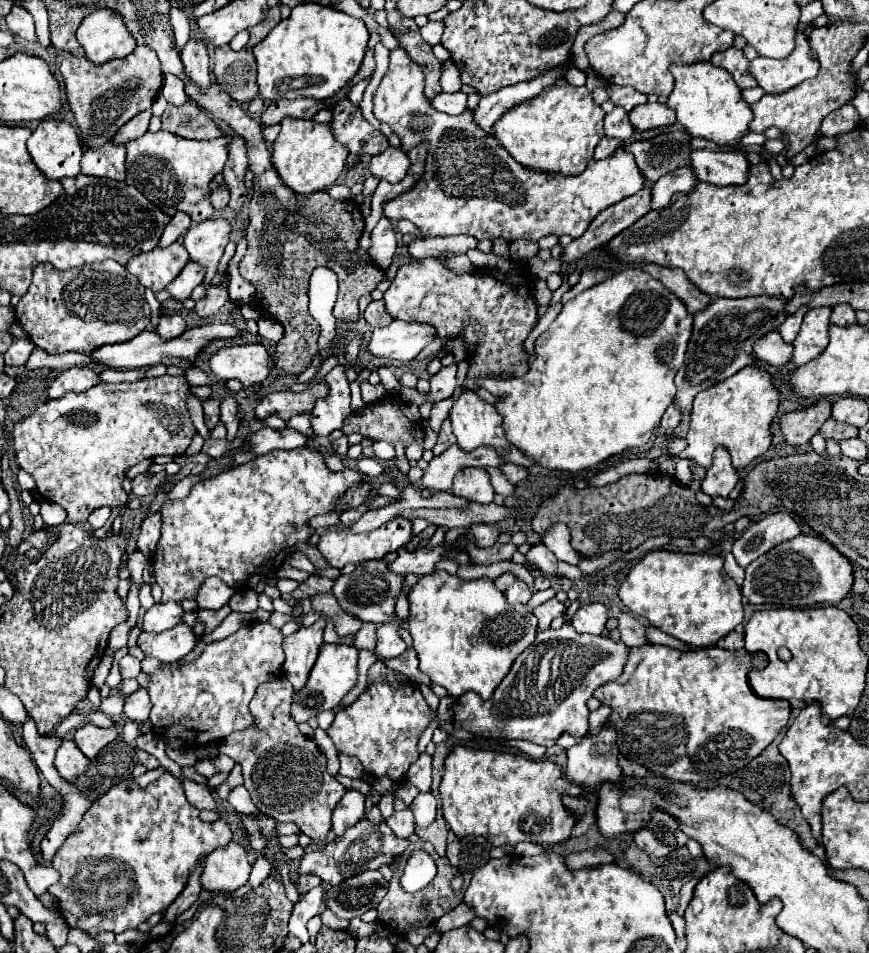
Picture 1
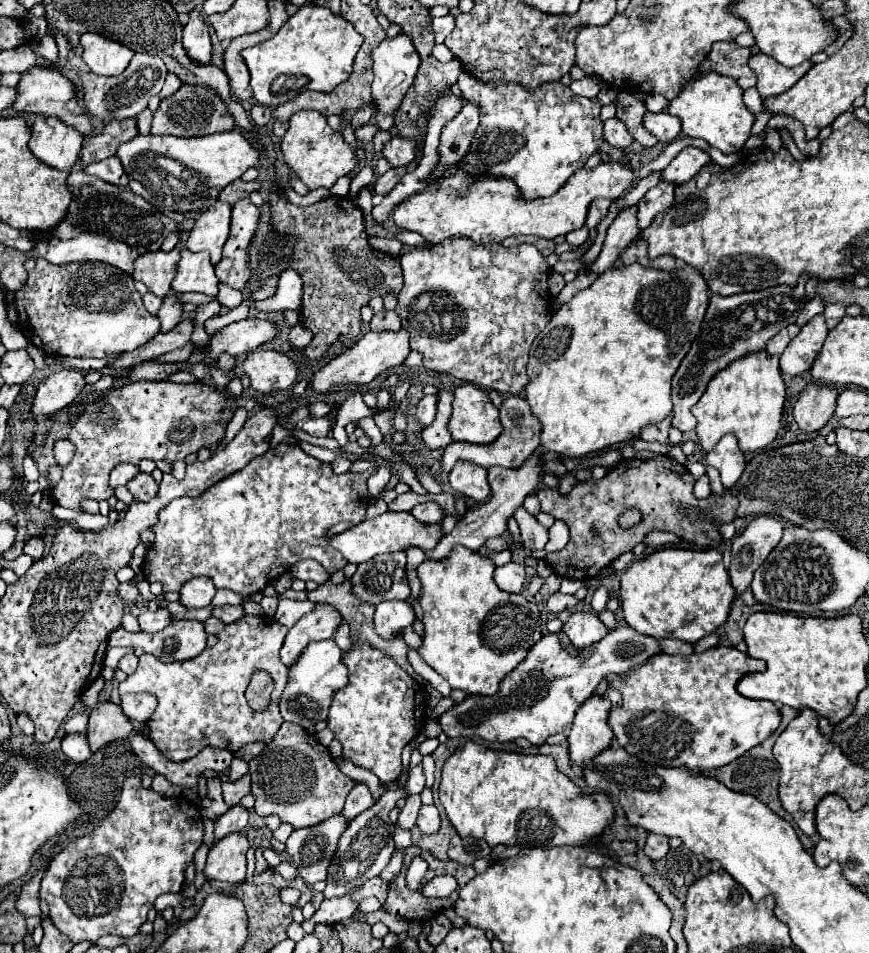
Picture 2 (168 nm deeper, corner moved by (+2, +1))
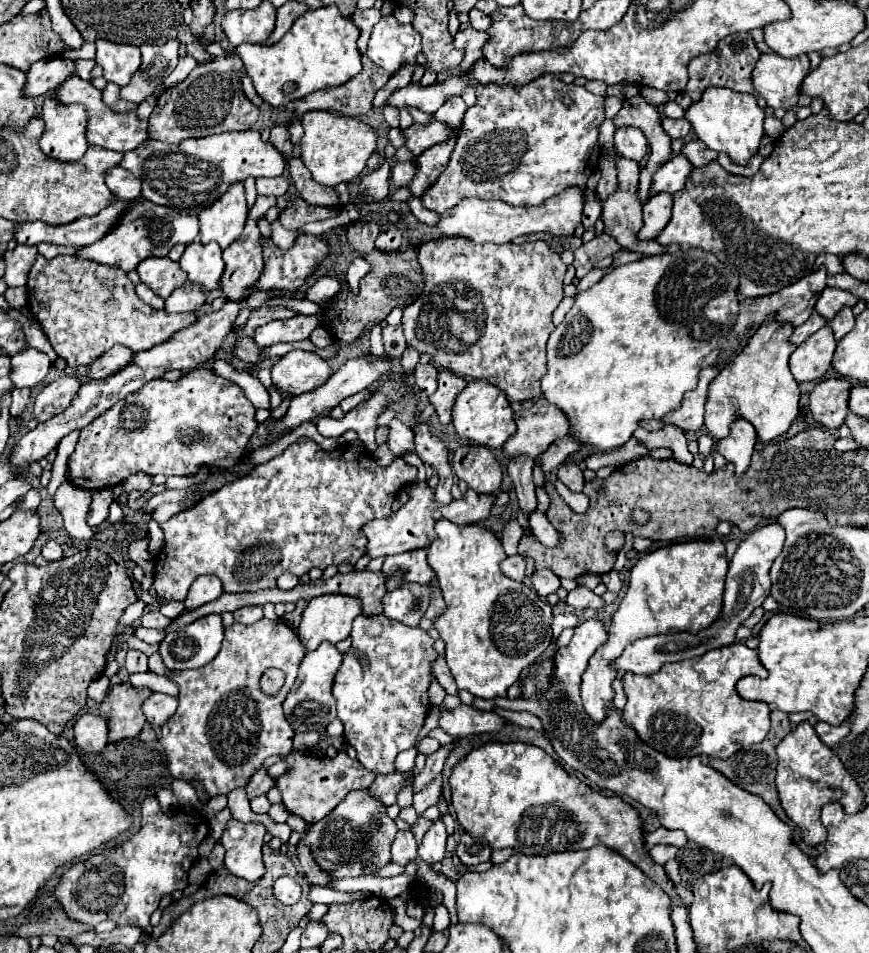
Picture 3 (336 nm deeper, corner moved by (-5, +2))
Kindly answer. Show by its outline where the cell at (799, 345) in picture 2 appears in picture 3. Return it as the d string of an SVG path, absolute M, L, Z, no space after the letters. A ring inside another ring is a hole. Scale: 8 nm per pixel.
M826 324L808 340L804 340L790 356L790 372L796 378L796 382L820 380L830 368L834 348L836 338L832 334L830 324Z

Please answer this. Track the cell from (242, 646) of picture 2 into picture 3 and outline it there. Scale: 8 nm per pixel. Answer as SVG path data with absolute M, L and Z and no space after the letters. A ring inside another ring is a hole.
M262 618L250 626L232 624L230 628L226 628L222 648L210 664L194 670L172 672L170 680L178 686L178 710L172 714L172 718L168 718L168 722L160 726L160 744L168 756L170 774L182 780L196 778L204 784L208 796L218 796L228 794L238 786L244 786L252 772L260 768L268 756L288 754L292 750L294 732L290 724L284 720L282 702L296 680L302 656L304 646L300 644L298 634L290 626L286 626L280 618L278 620ZM266 668L280 668L286 674L286 682L276 696L266 696L258 686L260 676Z

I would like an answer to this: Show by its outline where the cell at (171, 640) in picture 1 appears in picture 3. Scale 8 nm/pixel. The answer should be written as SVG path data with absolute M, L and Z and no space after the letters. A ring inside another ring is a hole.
M208 614L192 624L168 632L160 642L160 656L170 670L200 668L220 650L224 626L218 614Z

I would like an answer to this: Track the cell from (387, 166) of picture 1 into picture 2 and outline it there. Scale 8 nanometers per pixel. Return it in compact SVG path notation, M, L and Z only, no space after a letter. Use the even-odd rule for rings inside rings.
M395 135L389 143L385 143L383 157L391 163L391 167L409 165L415 159L415 141Z

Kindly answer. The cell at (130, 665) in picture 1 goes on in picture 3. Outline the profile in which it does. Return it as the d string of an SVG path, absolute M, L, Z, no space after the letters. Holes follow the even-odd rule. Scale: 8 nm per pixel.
M128 650L124 668L128 672L144 672L144 670L148 670L148 658L146 658L146 654L138 652L138 650Z

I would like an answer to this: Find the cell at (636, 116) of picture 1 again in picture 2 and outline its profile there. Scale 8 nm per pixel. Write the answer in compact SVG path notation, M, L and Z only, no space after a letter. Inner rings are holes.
M647 113L643 125L649 133L653 133L663 143L673 141L681 133L679 117L673 117L669 113Z

